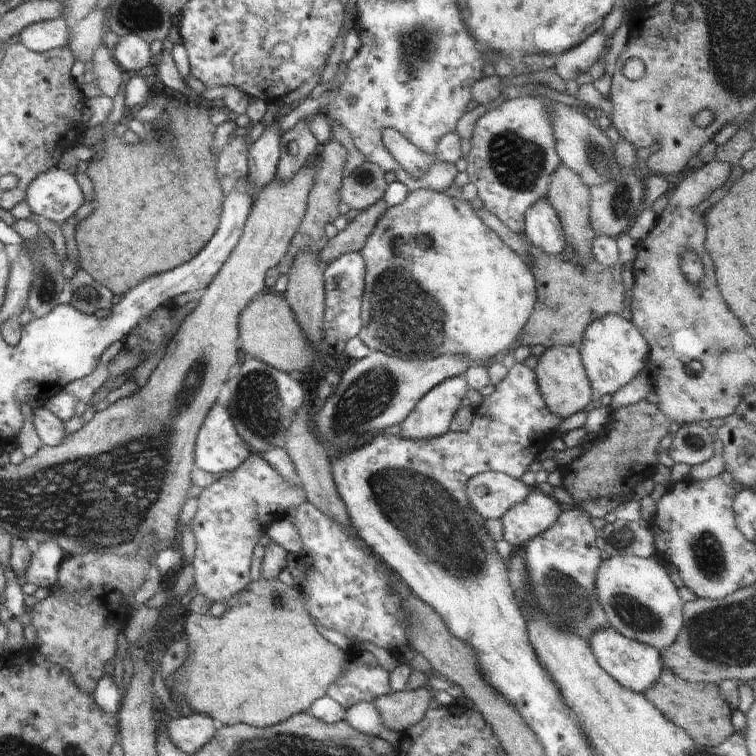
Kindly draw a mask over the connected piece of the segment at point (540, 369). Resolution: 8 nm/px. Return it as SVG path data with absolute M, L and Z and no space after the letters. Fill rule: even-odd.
M553 346L539 357L536 375L540 394L546 406L560 418L565 419L580 412L591 402L592 387L587 377L579 350L571 346Z

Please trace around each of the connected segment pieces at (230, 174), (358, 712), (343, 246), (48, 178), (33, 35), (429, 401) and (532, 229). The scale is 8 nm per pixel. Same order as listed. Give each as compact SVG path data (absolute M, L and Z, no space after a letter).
M245 136L236 137L217 156L217 175L228 195L247 176L247 154L250 144L245 143Z
M375 701L357 702L354 706L347 708L342 721L369 737L384 738L397 750L401 732L390 730L384 724Z
M382 198L371 207L363 209L363 212L360 212L345 230L340 231L333 239L329 239L328 244L319 252L321 262L328 264L342 255L359 253L387 208Z
M49 168L27 188L31 212L58 223L67 222L84 204L84 194L73 174Z
M64 17L48 19L25 26L16 38L28 50L43 53L50 49L66 47L70 28Z
M464 375L443 380L428 391L403 420L400 434L413 439L429 439L449 430L460 401L469 390Z
M548 198L540 199L525 214L524 233L530 244L551 255L568 250L559 214Z

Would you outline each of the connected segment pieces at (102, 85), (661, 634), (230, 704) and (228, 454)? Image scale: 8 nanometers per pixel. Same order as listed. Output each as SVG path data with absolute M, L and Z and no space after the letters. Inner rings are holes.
M100 43L92 61L94 82L102 90L102 94L113 98L124 88L127 76L114 62L111 53L106 45Z
M611 556L595 572L598 602L608 624L630 640L654 647L658 652L677 639L683 625L683 604L663 562L657 557Z
M259 578L248 583L219 617L187 612L184 630L189 653L178 669L181 679L172 696L182 701L183 705L188 705L192 712L212 717L219 725L244 723L267 727L281 723L292 715L308 712L310 705L326 696L328 687L345 674L351 657L322 638L314 628L299 588L278 579Z
M216 404L206 415L195 442L195 466L222 474L238 468L252 454L235 429L226 406Z

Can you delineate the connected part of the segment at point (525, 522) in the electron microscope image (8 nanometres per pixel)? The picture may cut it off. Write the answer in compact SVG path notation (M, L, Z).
M530 488L524 500L515 504L501 518L503 539L517 551L531 538L551 527L560 511L554 497L545 496L537 488Z

